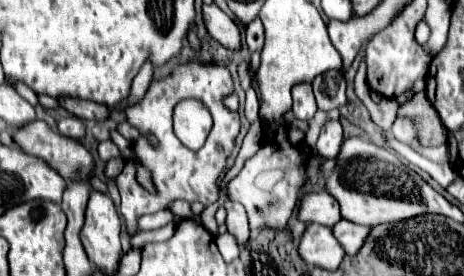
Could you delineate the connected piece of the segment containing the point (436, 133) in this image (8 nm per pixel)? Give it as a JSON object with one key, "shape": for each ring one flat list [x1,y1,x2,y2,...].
{"shape":[[425,91,415,94,399,108,399,116,407,116,417,124,421,142,425,146,439,146,447,140,447,129,427,98]]}

